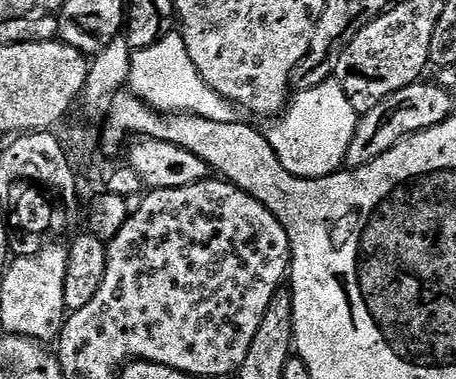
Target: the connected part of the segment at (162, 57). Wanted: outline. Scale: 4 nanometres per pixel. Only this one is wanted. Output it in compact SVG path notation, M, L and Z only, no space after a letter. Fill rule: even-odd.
M179 34L163 36L153 46L132 51L129 88L139 99L161 112L192 112L215 122L233 122L237 119L236 105L217 94L217 90L210 88L205 78L201 78Z

